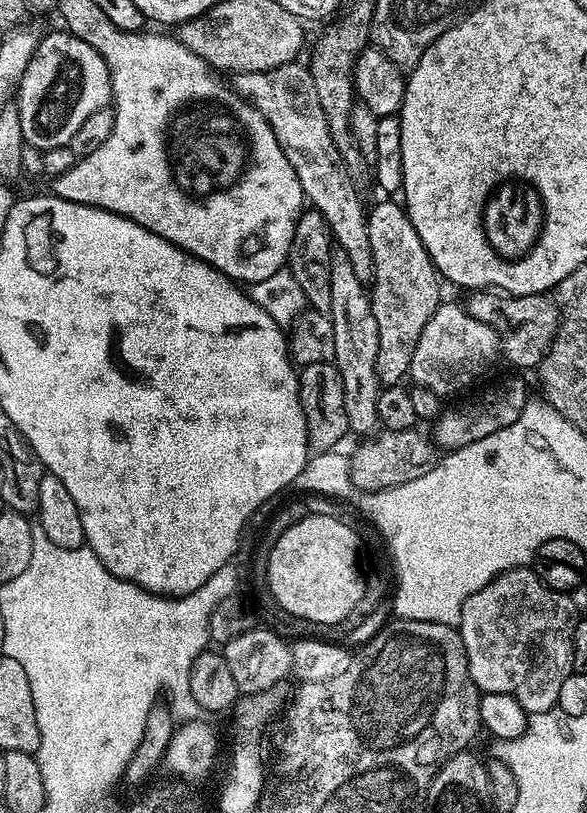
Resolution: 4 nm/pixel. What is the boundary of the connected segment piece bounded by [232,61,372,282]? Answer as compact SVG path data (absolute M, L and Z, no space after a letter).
M297 61L284 63L274 70L241 72L235 75L233 87L249 103L252 103L264 120L270 122L278 146L282 146L288 159L288 165L294 166L298 182L302 186L307 203L320 211L322 219L328 223L332 236L336 239L336 248L350 258L354 274L368 282L372 278L372 251L368 233L368 212L366 204L360 201L358 185L350 178L330 138L330 126L326 126L326 114L322 114L322 105L318 103L317 91L309 67Z

